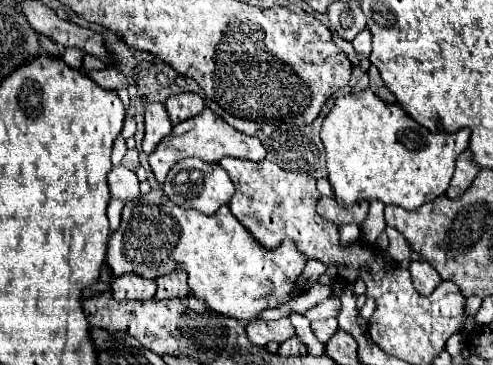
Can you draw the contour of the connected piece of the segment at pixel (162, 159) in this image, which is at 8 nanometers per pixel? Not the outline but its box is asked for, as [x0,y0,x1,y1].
[148,109,266,183]

